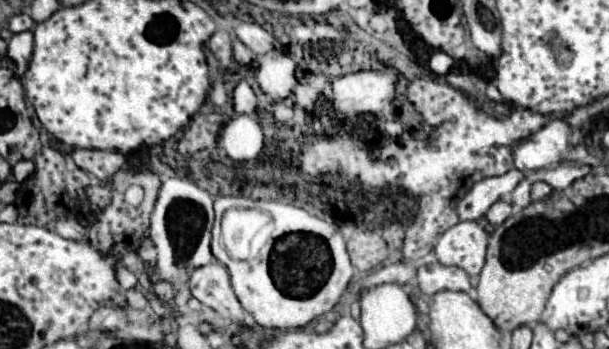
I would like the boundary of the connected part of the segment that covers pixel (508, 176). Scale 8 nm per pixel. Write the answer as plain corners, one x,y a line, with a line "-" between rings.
512,168
501,176
484,178
473,184
466,196
458,202
460,220
478,220
486,214
486,210
502,196
512,194
516,184
524,178
524,172

